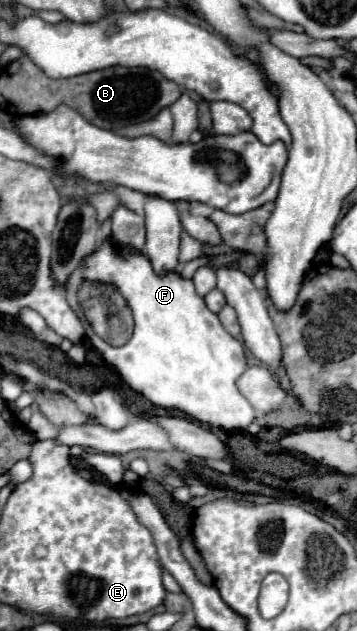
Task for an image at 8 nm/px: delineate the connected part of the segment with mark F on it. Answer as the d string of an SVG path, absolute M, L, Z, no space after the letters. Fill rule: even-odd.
M114 239L102 241L102 245L94 253L86 255L82 259L82 265L78 265L78 269L74 269L74 273L68 277L64 289L68 293L68 301L74 307L74 311L78 307L76 305L76 289L84 279L116 285L118 291L130 303L130 309L132 309L132 315L134 315L134 335L126 345L112 347L110 343L100 339L96 333L92 333L92 329L90 329L90 325L86 325L86 321L84 321L84 327L86 327L88 339L102 353L106 363L114 365L116 371L120 373L120 377L136 393L144 395L156 407L186 411L186 415L190 415L192 419L198 419L200 423L208 423L212 427L220 427L220 429L226 429L226 431L246 429L254 421L254 417L256 417L254 407L240 395L240 391L234 385L236 379L246 369L244 347L238 339L234 339L222 327L218 315L212 313L206 307L204 299L196 293L194 283L190 279L184 279L176 271L174 273L154 273L152 265L150 265L150 259L144 253L134 251L130 247L120 247L118 249L118 243Z

